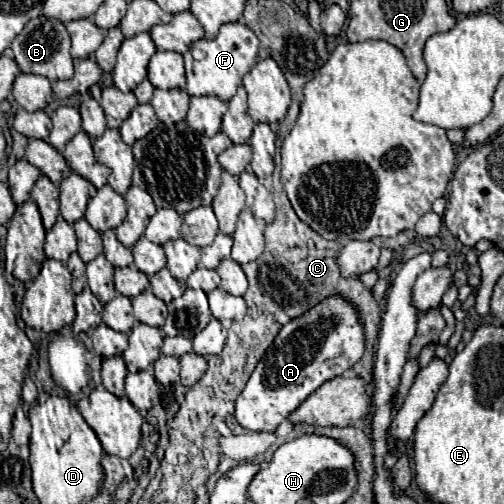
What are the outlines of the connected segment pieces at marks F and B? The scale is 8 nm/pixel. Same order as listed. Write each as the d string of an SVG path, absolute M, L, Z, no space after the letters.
M242 22L224 24L220 28L218 38L214 40L198 40L189 46L188 52L184 54L186 64L186 92L190 96L216 96L224 102L228 102L238 86L242 84L244 74L256 64L258 60L258 48L260 42L256 34Z
M38 16L30 20L24 30L12 42L14 60L24 74L42 74L48 80L68 80L74 74L72 56L70 56L70 36L64 24L56 18Z

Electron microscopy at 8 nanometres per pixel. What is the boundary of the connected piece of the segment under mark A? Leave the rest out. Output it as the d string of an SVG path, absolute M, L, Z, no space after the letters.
M340 294L320 300L316 308L310 308L304 316L298 316L280 328L276 340L262 356L236 400L236 420L240 426L254 432L274 432L278 424L300 406L300 402L304 402L326 380L342 376L362 358L362 354L364 326L356 306Z

